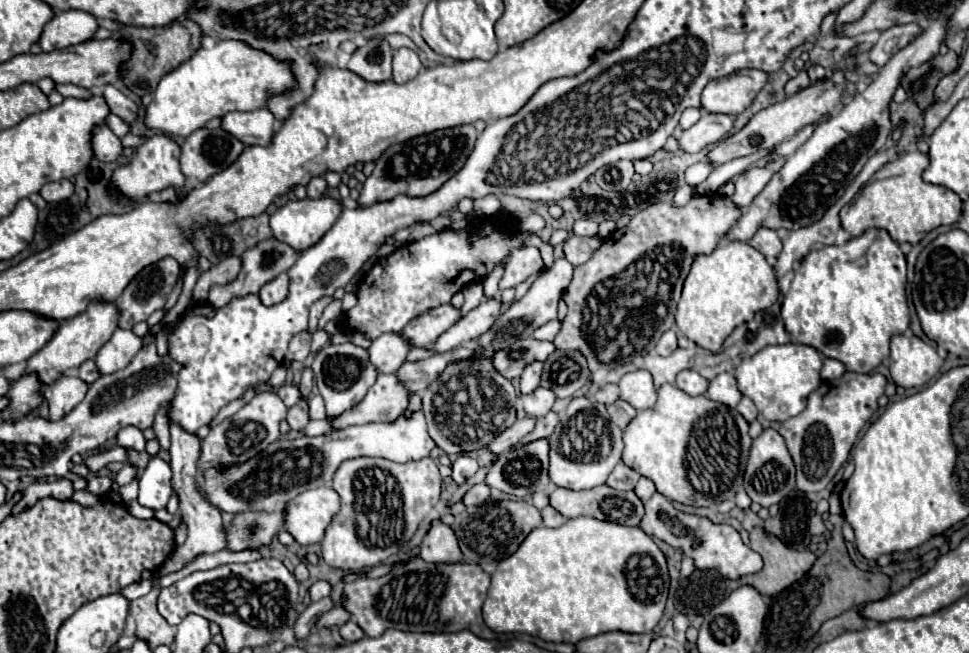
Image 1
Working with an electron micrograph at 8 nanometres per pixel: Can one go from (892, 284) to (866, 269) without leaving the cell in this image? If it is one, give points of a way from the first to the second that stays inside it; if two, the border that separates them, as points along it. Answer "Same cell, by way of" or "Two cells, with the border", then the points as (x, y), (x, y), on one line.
Same cell, by way of (886, 289)

